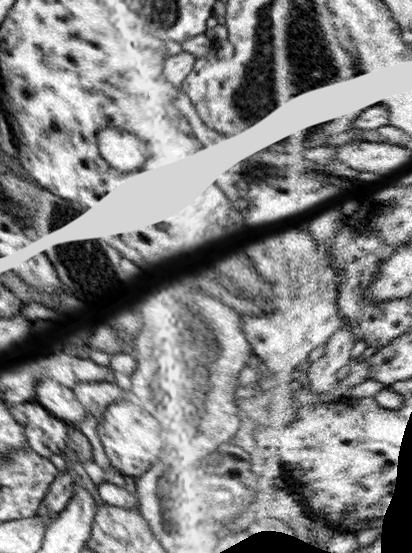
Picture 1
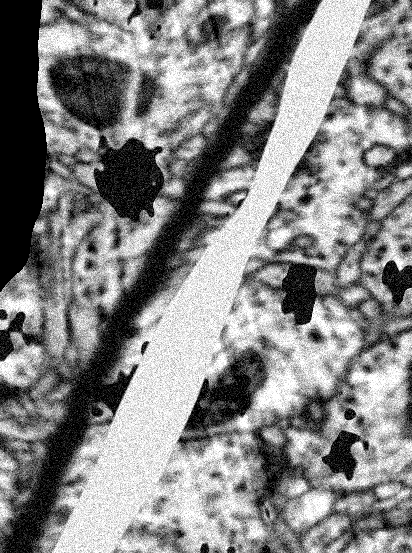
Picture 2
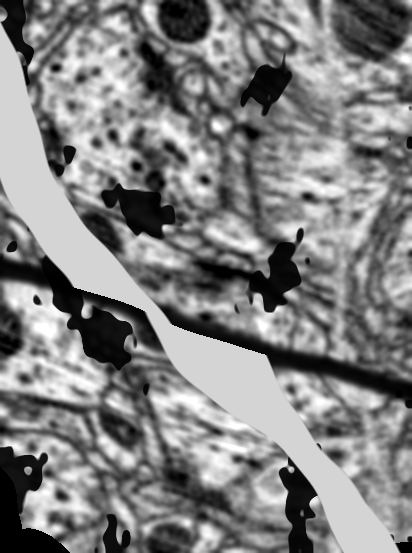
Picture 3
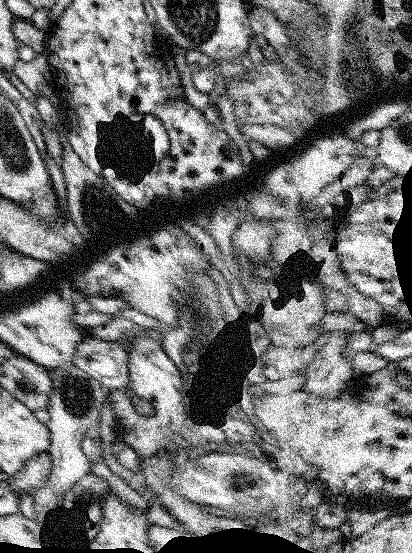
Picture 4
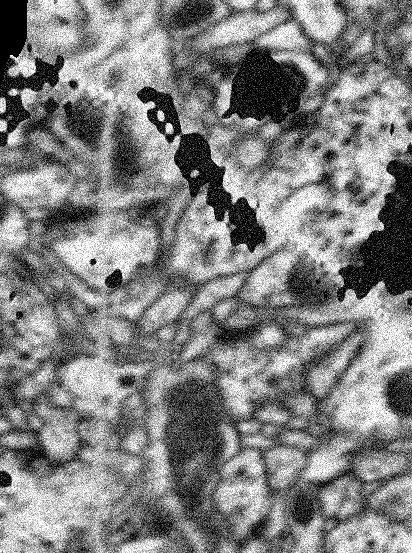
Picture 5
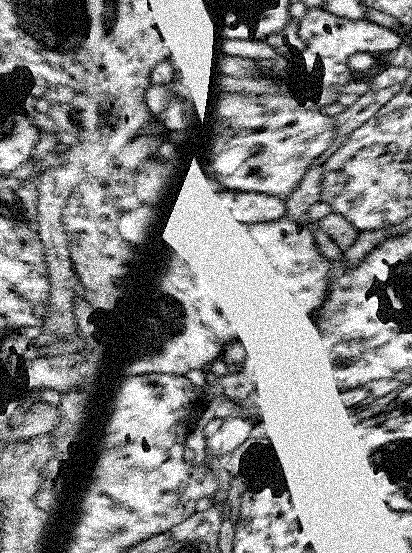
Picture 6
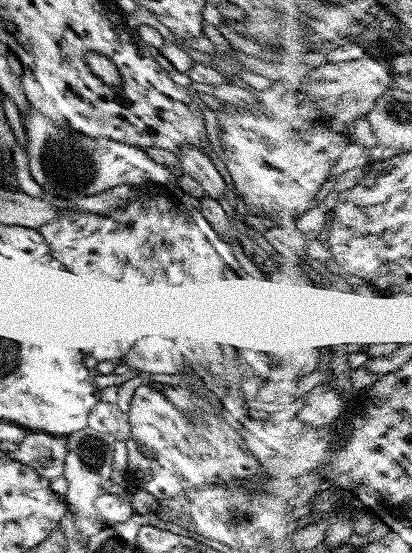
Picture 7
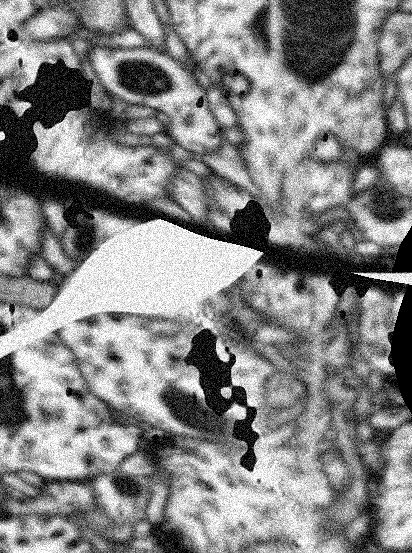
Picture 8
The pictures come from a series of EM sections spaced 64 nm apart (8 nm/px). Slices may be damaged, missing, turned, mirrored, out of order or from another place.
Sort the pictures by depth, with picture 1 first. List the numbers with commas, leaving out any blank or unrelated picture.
1, 5, 4, 7, 3, 8, 2, 6

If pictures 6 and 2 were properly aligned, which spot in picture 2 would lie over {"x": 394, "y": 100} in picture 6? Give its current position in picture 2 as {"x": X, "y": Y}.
{"x": 410, "y": 195}

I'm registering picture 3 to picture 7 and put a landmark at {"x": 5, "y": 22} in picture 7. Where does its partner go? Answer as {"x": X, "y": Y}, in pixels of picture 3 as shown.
{"x": 45, "y": 121}

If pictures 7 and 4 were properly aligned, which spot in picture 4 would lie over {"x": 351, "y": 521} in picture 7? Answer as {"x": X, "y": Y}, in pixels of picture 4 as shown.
{"x": 337, "y": 514}

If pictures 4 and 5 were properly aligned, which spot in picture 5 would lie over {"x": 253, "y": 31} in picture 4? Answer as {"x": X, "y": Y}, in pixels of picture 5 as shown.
{"x": 207, "y": 111}

